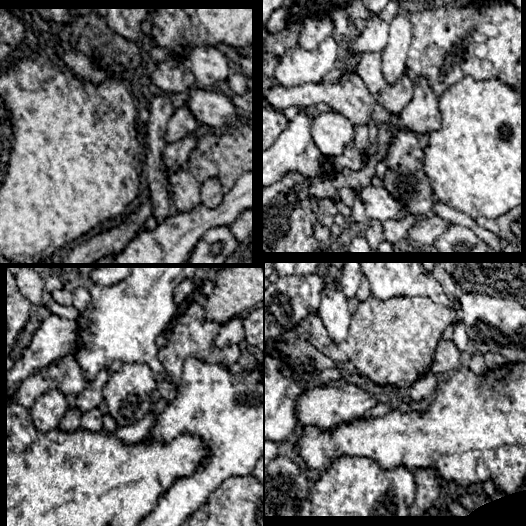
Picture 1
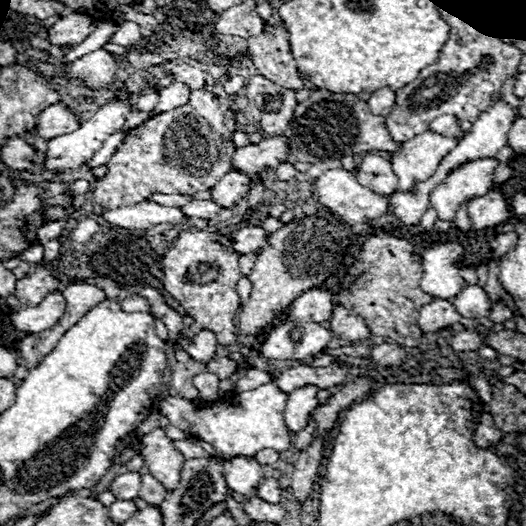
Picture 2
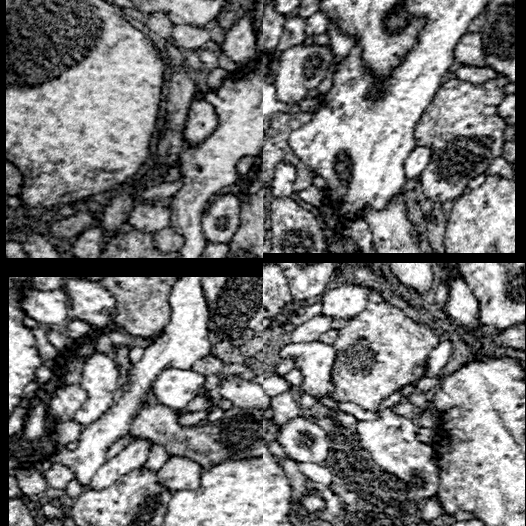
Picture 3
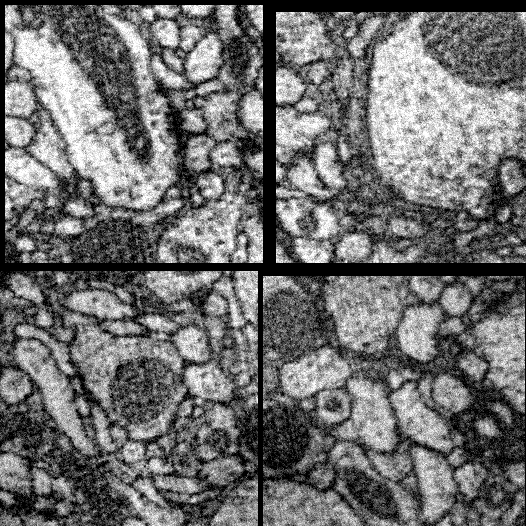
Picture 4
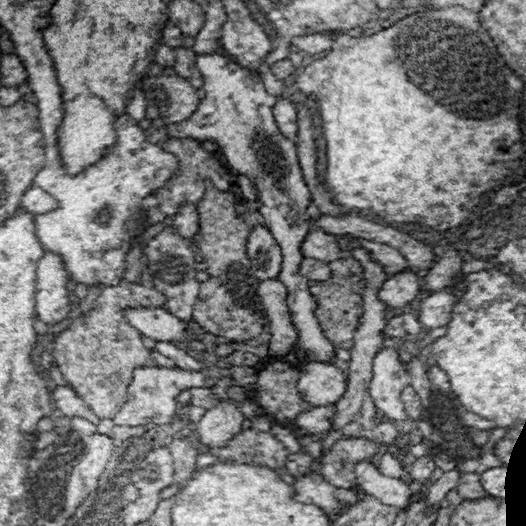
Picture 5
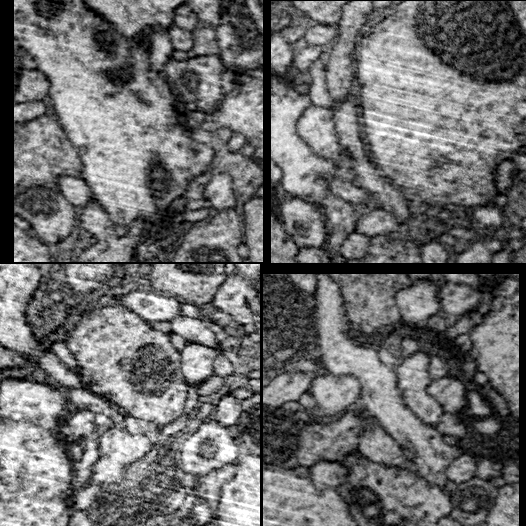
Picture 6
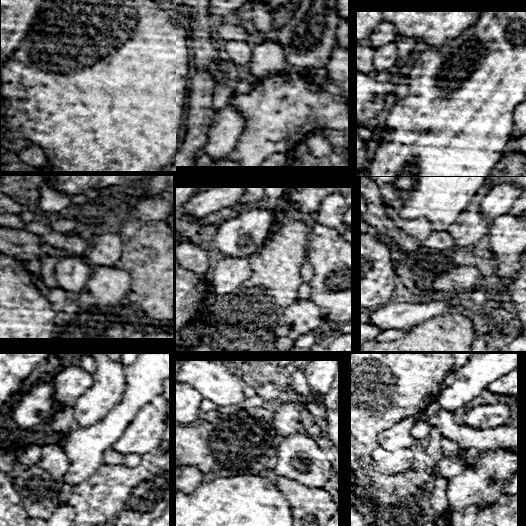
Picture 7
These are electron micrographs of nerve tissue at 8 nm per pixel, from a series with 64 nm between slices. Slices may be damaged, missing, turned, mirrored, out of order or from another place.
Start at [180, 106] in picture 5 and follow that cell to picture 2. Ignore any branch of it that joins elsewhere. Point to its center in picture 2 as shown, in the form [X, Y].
[163, 461]

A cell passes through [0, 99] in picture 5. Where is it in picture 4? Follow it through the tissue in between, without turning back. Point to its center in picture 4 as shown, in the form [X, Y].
[17, 132]

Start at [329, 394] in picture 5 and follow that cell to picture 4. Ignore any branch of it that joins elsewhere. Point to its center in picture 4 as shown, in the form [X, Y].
[332, 406]

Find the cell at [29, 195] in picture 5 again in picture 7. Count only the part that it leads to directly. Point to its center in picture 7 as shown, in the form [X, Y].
[502, 197]

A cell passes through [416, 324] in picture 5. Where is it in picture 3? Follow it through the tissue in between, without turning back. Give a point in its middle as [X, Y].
[78, 329]

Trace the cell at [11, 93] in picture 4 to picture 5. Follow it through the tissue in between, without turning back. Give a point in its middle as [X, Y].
[11, 73]

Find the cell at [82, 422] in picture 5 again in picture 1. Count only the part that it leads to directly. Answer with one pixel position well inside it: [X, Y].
[461, 338]

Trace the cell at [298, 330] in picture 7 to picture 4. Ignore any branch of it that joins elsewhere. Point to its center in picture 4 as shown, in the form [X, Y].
[215, 305]

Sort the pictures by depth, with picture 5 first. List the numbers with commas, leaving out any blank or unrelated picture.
5, 1, 3, 6, 7, 2, 4

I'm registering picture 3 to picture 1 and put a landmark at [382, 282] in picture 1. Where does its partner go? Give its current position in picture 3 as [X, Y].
[320, 359]

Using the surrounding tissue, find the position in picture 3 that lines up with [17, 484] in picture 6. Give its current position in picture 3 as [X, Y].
[494, 465]

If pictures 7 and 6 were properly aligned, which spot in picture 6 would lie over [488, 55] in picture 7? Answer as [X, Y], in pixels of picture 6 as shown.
[76, 29]

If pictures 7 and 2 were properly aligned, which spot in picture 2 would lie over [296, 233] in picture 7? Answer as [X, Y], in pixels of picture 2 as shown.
[244, 326]

